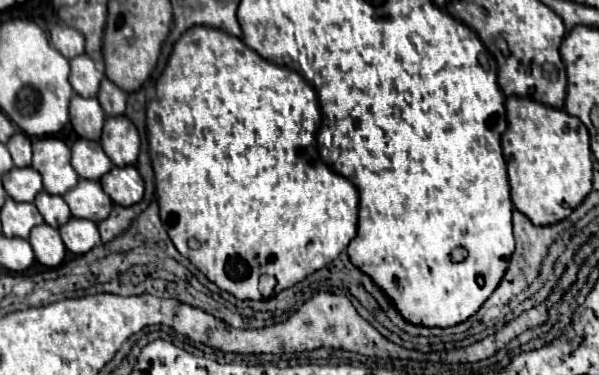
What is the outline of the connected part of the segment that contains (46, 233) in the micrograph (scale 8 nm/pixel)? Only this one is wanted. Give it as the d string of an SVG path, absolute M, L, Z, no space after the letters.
M38 225L30 233L30 245L36 253L36 259L46 267L58 267L66 255L66 247L60 239L60 233L50 225Z

